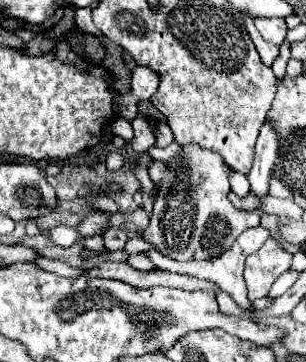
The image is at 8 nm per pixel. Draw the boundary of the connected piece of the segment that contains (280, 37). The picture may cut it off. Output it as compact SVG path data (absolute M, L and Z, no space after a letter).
M273 18L273 20L255 20L257 30L261 32L261 36L271 42L281 46L287 38L287 24L283 18Z

